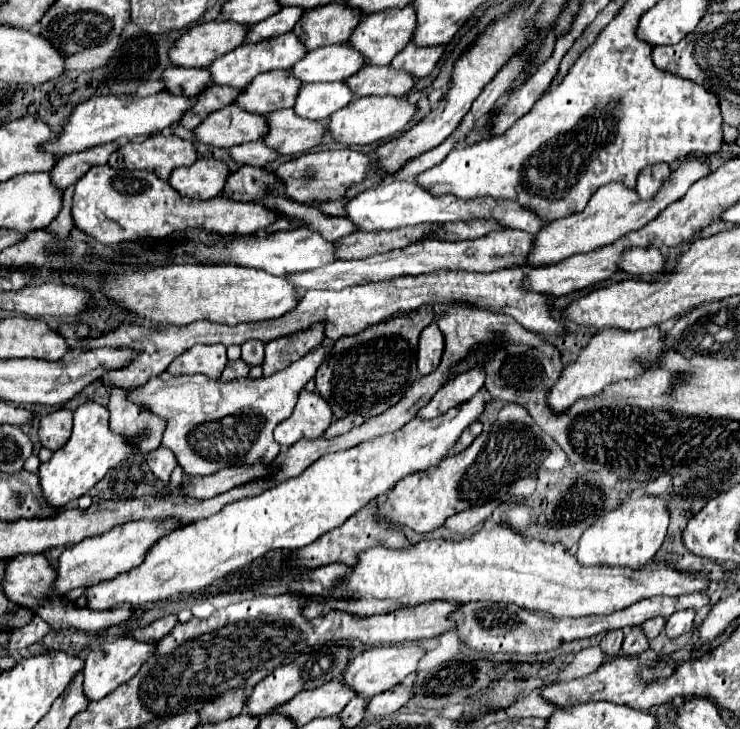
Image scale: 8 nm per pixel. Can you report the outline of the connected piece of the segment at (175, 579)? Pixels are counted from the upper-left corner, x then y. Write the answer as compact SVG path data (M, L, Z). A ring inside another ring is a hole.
M486 388L478 390L466 404L450 408L446 416L434 420L418 420L416 416L406 428L390 436L378 436L378 440L322 456L300 476L288 478L258 496L226 504L218 514L186 524L186 528L178 528L178 532L170 532L170 536L162 536L140 566L118 574L110 582L86 588L88 608L110 610L118 604L146 606L184 592L200 592L200 586L220 584L228 574L250 566L270 550L296 550L312 544L328 530L346 522L370 500L382 498L398 480L426 468L436 468L456 444L458 436L484 412L484 396Z

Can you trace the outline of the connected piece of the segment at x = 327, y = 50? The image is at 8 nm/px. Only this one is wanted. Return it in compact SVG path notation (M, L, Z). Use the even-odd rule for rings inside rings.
M340 44L340 46L322 46L316 50L306 52L304 58L300 58L290 72L298 76L300 82L336 82L346 80L354 72L360 70L364 64L362 56Z

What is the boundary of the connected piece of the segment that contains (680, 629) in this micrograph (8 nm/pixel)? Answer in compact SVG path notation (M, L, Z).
M682 610L682 612L674 612L668 620L666 620L666 626L664 626L664 634L668 638L678 638L682 636L684 632L688 632L692 628L692 622L694 622L694 616L696 612L694 610Z

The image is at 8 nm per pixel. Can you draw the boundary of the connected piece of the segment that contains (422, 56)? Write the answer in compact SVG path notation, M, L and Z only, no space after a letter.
M410 42L402 52L398 52L394 56L390 66L398 68L398 70L406 70L406 72L410 72L410 76L424 78L434 70L434 66L436 66L438 58L442 56L442 52L444 52L444 46L418 48Z

